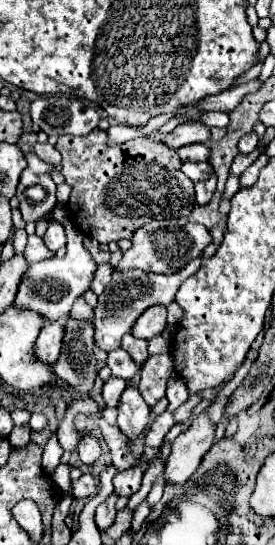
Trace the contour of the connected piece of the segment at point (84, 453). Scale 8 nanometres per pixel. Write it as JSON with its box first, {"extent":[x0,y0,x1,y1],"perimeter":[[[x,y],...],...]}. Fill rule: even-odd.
{"extent":[78,438,100,464],"perimeter":[[[82,438],[78,442],[78,456],[84,464],[94,464],[100,456],[100,442],[96,438]]]}

